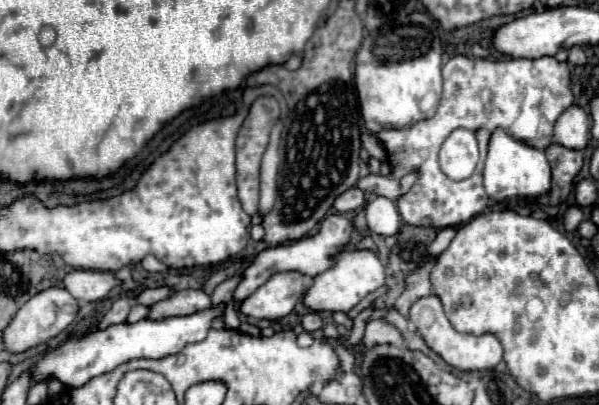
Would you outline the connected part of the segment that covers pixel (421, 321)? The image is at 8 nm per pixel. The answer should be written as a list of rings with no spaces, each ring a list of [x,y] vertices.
[[[435,294],[419,298],[409,310],[409,320],[413,320],[413,324],[417,326],[417,332],[423,336],[427,346],[433,352],[437,352],[447,364],[451,364],[459,370],[493,370],[503,358],[503,348],[501,348],[501,342],[497,340],[497,336],[493,336],[493,334],[475,336],[475,334],[457,332],[451,326],[451,322],[447,320],[441,300]]]

